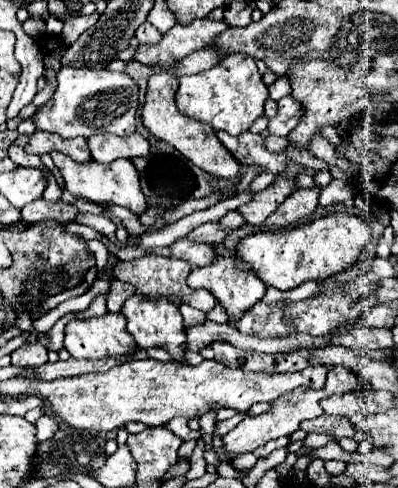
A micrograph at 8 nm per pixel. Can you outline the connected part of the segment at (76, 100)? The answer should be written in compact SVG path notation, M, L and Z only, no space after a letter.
M60 67L56 79L58 89L54 97L32 117L38 131L56 133L60 137L90 137L96 133L130 135L136 129L134 117L138 109L138 85L126 73Z

